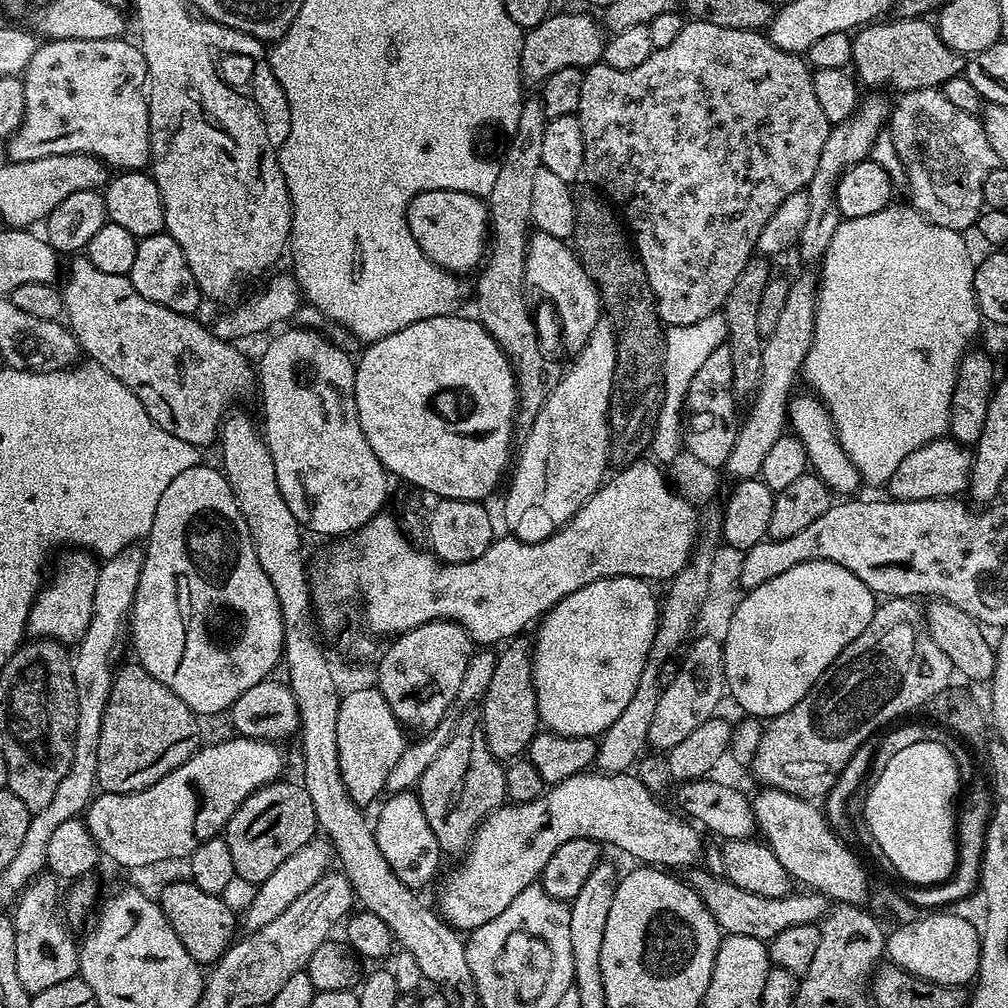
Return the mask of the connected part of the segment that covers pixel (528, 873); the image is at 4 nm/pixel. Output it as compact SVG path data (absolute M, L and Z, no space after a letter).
M589 770L551 785L544 795L534 798L534 802L497 808L476 829L470 847L463 853L460 868L454 869L441 882L440 919L457 930L471 930L490 922L490 918L498 918L498 914L502 914L522 890L539 881L554 850L578 838L594 840L601 846L613 844L644 866L659 866L665 870L691 869L695 865L692 863L700 856L701 833L697 825L685 819L679 811L660 803L664 802L646 790L644 783L634 774Z

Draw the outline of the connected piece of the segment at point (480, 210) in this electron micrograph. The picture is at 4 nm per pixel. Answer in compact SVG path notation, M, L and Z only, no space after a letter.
M426 190L408 207L408 225L414 242L433 264L453 274L479 269L490 240L488 205L481 197L458 190Z

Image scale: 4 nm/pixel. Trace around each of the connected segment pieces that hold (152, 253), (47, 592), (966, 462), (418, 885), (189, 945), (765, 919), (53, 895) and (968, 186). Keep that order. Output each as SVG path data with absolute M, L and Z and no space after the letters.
M167 231L155 232L153 236L141 236L136 241L138 254L134 254L134 266L130 266L128 281L150 302L158 302L158 306L166 306L166 310L174 310L183 316L193 315L196 307L202 303L200 287L194 282L194 274L190 274L190 266L186 262L186 254L182 254L182 246L174 242Z
M68 550L56 564L56 573L47 577L46 583L36 595L36 601L28 615L27 631L33 637L59 640L65 646L75 645L90 624L94 604L94 586L98 584L100 564L91 551Z
M951 438L931 440L902 460L886 488L893 500L942 500L956 498L967 489L972 478L972 452Z
M397 792L387 798L383 801L385 804L378 820L374 822L376 845L402 884L412 891L420 892L431 882L440 866L442 853L437 836L430 829L430 824L422 813L420 799L415 793Z
M183 879L172 880L161 890L160 896L158 895L160 909L166 914L166 922L170 922L170 930L178 934L178 942L186 946L186 954L190 954L190 958L194 958L194 962L201 966L215 965L237 939L237 913L232 912L230 906L226 906L220 895L206 894L206 890L198 890L198 886L194 886L191 879Z
M696 871L687 873L687 883L691 884L693 890L702 898L702 902L716 919L721 933L758 938L767 942L773 940L778 934L782 934L782 930L790 930L794 926L803 924L816 924L823 921L826 915L825 897L812 890L800 890L802 892L796 890L782 898L762 898L758 894L750 894L750 890L742 890L734 886L727 878Z
M41 874L28 881L14 905L12 924L16 927L18 982L22 982L29 997L37 996L42 990L50 990L50 986L58 986L58 982L77 979L80 971L77 941L72 941L71 934L64 929L65 921L62 916L60 921L56 913L56 903L62 900L62 888L60 892L59 887L61 885L51 875Z
M923 88L922 90L914 90L913 92L905 92L899 97L900 100L891 105L890 108L890 132L892 128L892 148L896 151L896 156L900 159L900 164L904 167L904 176L908 179L908 192L912 195L910 200L911 207L915 208L930 222L934 222L938 226L946 226L946 230L954 230L961 234L967 233L967 228L971 229L976 221L980 219L980 213L985 207L984 202L984 179L998 167L1000 159L998 154L994 154L993 147L990 146L990 138L986 138L986 130L983 123L973 113L966 110L958 110L958 106L954 106L954 102L950 102L950 98L946 98L946 94L940 88Z

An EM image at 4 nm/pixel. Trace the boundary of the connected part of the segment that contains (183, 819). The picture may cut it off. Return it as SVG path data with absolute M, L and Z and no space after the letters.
M233 735L232 740L220 740L217 744L205 743L182 766L170 770L154 786L141 792L105 792L93 795L92 803L83 813L94 842L100 848L101 857L113 860L124 868L148 868L163 860L180 860L192 855L199 844L215 840L223 833L228 819L263 784L271 784L281 779L284 756L275 743L267 740L251 740L249 736Z

